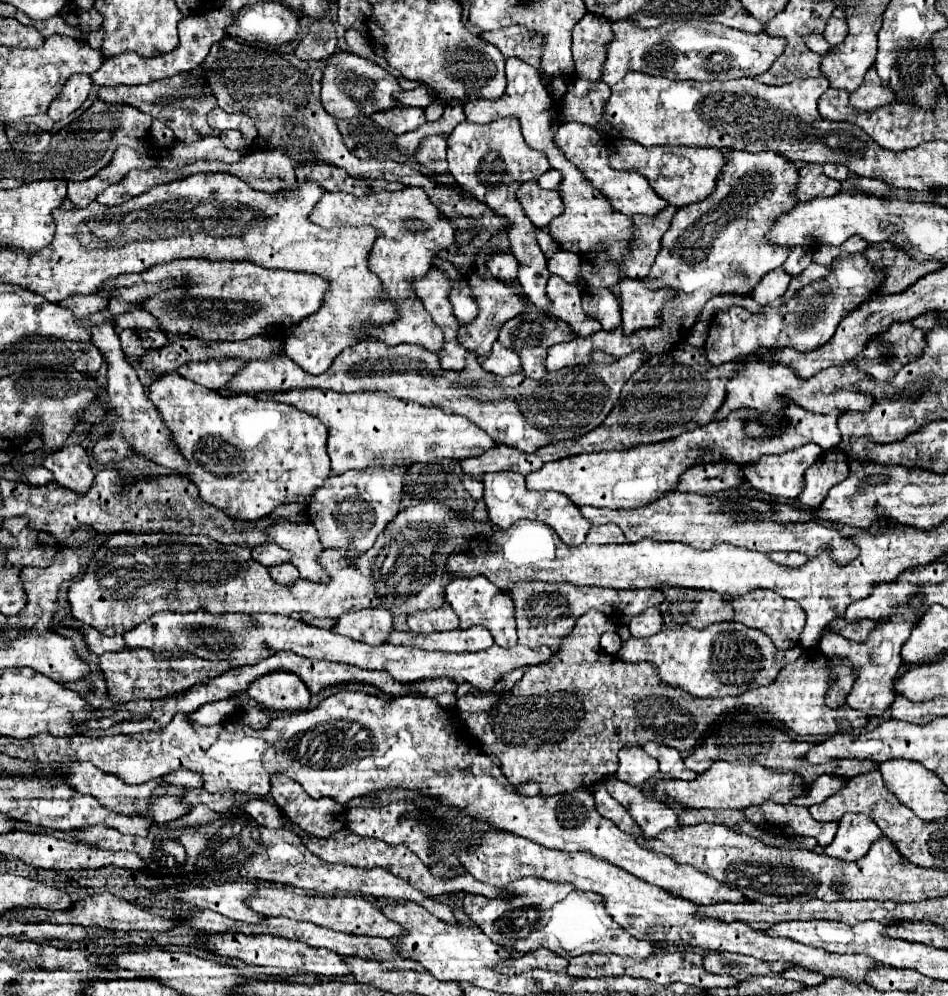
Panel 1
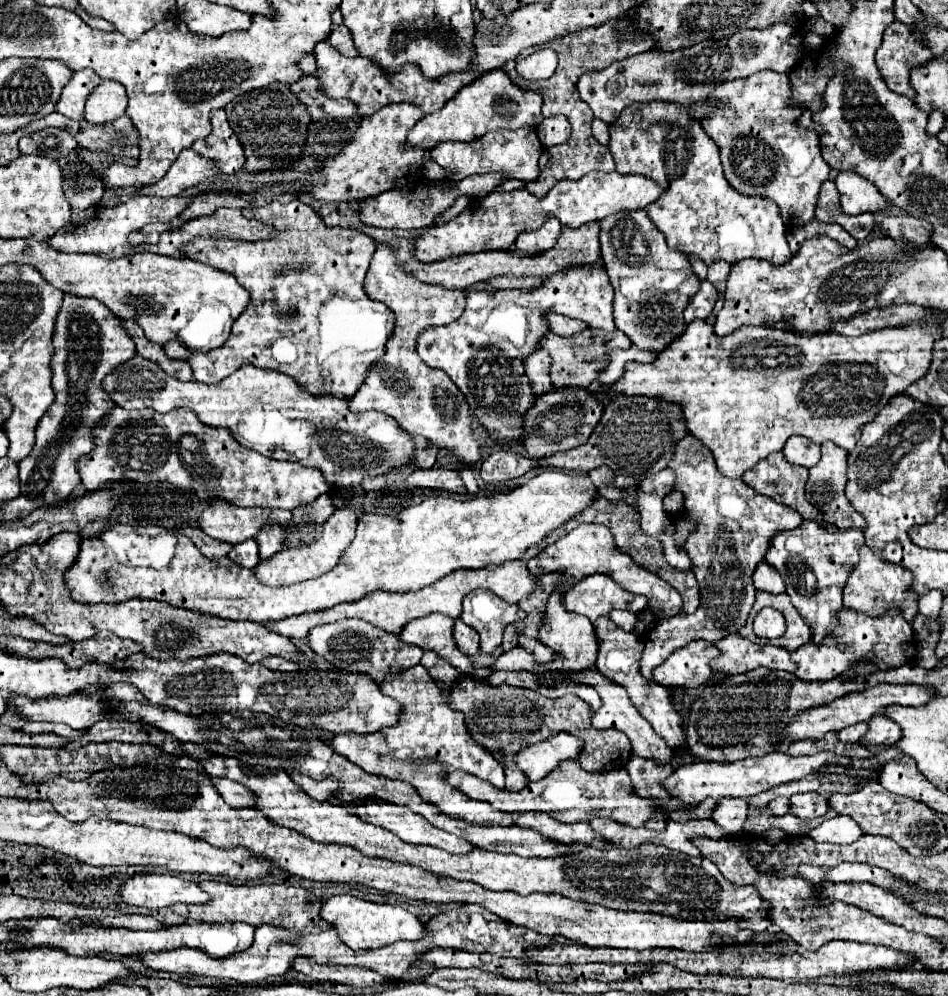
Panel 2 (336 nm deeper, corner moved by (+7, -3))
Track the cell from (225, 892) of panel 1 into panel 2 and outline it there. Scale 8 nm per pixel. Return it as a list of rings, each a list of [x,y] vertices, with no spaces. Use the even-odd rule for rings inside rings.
[[[137,874],[121,886],[121,898],[127,904],[145,906],[149,910],[173,904],[207,904],[211,900],[197,882],[189,882],[169,874]]]

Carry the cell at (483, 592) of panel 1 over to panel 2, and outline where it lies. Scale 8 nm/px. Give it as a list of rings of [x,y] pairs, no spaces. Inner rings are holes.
[[[475,590],[463,600],[461,622],[475,628],[481,636],[481,652],[493,654],[501,644],[503,628],[519,618],[525,618],[525,612],[515,606],[501,602],[487,590]]]

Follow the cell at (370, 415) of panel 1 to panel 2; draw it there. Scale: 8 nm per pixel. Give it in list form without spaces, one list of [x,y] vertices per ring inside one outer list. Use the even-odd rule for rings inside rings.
[[[133,356],[131,360],[121,362],[111,374],[107,374],[103,388],[121,408],[153,408],[157,412],[191,408],[207,426],[229,428],[237,442],[243,446],[257,450],[263,456],[277,460],[297,460],[305,466],[313,466],[323,472],[331,490],[347,490],[355,496],[365,496],[361,482],[367,476],[381,476],[395,468],[403,468],[413,462],[415,454],[413,438],[405,434],[405,430],[401,430],[393,418],[381,412],[355,414],[349,410],[349,398],[311,394],[295,378],[277,370],[255,368],[249,362],[217,384],[203,384],[197,380],[181,382],[165,374],[155,362]],[[299,418],[315,426],[305,458],[299,458],[299,448],[291,444],[291,426],[293,420]]]

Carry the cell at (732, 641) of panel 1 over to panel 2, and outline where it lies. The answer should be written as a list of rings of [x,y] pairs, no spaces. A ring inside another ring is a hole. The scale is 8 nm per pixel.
[[[693,640],[687,646],[675,650],[661,666],[655,668],[655,682],[663,686],[685,686],[699,690],[715,678],[715,670],[709,666],[713,658],[719,658],[721,650],[707,640]]]

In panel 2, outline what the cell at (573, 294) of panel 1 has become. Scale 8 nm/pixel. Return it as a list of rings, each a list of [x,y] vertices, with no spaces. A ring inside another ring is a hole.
[[[549,312],[549,314],[545,314],[545,318],[549,320],[551,332],[561,334],[561,336],[571,336],[571,334],[577,334],[587,328],[587,324],[583,320],[573,320],[573,318],[557,314],[557,312]]]

